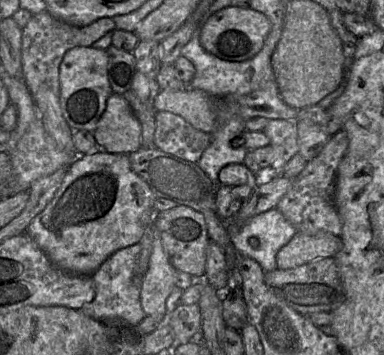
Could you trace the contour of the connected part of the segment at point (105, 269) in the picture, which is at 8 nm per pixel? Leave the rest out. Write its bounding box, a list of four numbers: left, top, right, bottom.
[80,243,147,326]

